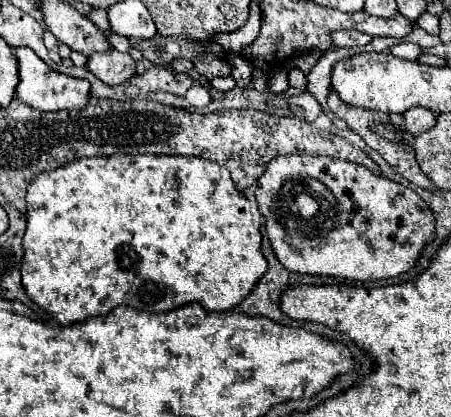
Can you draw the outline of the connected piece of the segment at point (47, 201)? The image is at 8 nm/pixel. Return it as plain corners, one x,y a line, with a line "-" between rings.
112,155
112,157
90,157
78,159
64,167
44,171
32,179
26,193
26,233
24,233
24,259
22,259
22,285
26,295
42,307
48,315
52,315
62,327
72,323
84,323
92,317
106,317
118,305
128,305
138,311
162,313
172,311
186,303
200,303
210,313
220,313
236,307
256,285
256,281
266,271
266,259
262,255
260,233
262,215
258,207
246,199
232,183
226,167
216,165
212,161
204,161
202,157
180,157
180,155

